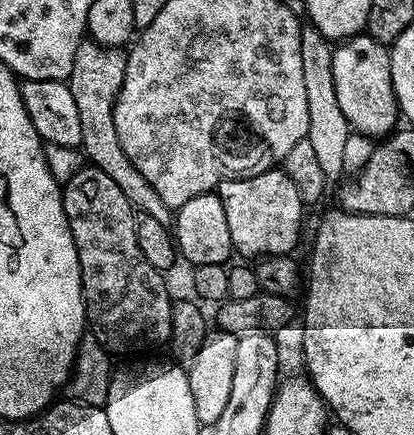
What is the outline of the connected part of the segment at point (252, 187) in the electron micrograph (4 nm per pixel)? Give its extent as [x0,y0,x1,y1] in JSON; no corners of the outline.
[218,166,304,257]

